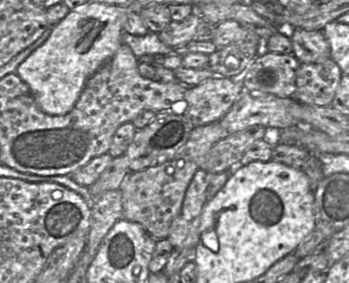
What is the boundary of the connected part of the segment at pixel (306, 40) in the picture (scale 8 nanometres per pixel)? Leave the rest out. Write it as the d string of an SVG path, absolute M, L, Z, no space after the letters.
M303 28L289 29L293 55L303 63L320 63L331 58L330 46L323 33Z

